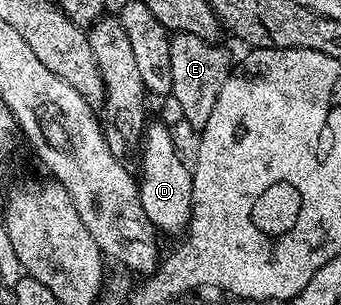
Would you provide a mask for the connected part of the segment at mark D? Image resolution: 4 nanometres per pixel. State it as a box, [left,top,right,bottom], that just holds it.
[137,120,193,234]

